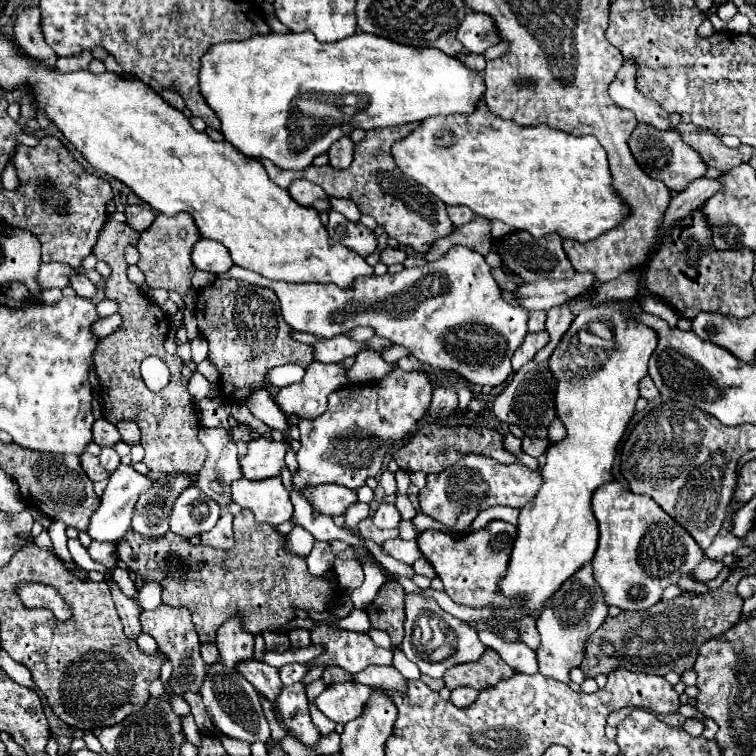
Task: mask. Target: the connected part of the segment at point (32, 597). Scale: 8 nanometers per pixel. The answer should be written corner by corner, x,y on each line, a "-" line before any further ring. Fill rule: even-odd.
18,583
16,593
24,607
28,609
48,609
56,619
66,621
72,617
68,603
60,597
60,593
44,583

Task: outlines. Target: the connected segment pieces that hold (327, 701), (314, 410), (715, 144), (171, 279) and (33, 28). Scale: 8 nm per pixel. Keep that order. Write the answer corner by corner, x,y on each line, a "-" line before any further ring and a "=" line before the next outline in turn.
334,683
328,685
316,699
318,709
332,721
344,725
362,713
370,689
362,683
=
314,361
314,363
310,363
306,367
306,377
300,383
282,387
278,391
278,395
274,397
274,403
278,405
278,409
286,417
288,415
296,415
298,419
316,419
316,417
320,417
326,411
328,395
332,393
332,389
340,389
340,385
348,385
344,365
320,365
318,361
=
710,131
682,133
682,139
686,145
690,145
692,149
698,151
698,155
702,157
702,161
708,167
718,169
720,173
726,173
728,169
732,169
740,163
748,163
752,157
752,151
754,151
748,145
740,145
738,149
730,149
720,141
720,137
716,137
=
162,213
156,215
154,223
140,235
140,241
136,245
140,251
138,267
146,275
146,283
154,289
160,287
166,291
178,291
186,305
194,305
196,289
192,287
190,279
196,269
190,261
190,251
200,239
200,231
196,229
196,223
188,213
178,213
174,217
166,217
=
22,9
16,25
14,25
14,37
18,45
26,51
26,55
36,57
38,61
56,67
56,53
46,45
40,29
40,11
38,9

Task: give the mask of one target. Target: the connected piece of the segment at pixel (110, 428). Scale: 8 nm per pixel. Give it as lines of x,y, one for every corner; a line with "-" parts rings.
100,417
100,419
94,421
92,433
94,433
94,441
100,447
114,447
120,441
120,433
118,433
116,425
112,425
110,421
106,421
104,417

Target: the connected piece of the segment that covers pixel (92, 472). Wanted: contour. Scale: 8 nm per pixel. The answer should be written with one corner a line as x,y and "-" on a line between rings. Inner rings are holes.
82,453
80,459
82,459
82,469
84,469
86,475
90,477
90,481
102,481
102,479
108,479
108,477
112,475
110,471
106,471
106,469
100,465
100,461
98,461
96,455

